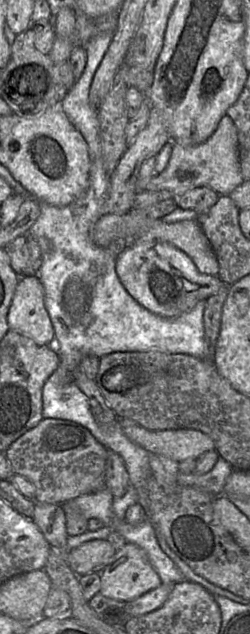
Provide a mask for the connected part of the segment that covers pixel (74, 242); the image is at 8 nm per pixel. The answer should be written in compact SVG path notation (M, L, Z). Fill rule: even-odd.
M105 31L91 37L83 45L87 57L85 68L61 102L61 108L88 145L91 159L88 187L82 196L66 206L39 201L40 215L27 235L34 237L41 249L42 263L37 276L44 288L44 303L55 331L54 345L59 356L57 369L43 386L42 415L45 419L69 420L84 426L107 450L119 454L125 463L130 484L140 496L145 483L152 476L148 459L150 453L125 435L119 419L106 425L96 422L88 398L73 380L73 373L85 356L101 358L113 352L160 351L197 358L209 357L203 323L205 301L198 302L190 311L172 318L150 312L121 283L116 273L118 255L97 245L92 239L92 229L104 215L103 205L108 195L110 173L103 165L98 109L91 104L89 94L94 75L113 36L114 31Z

